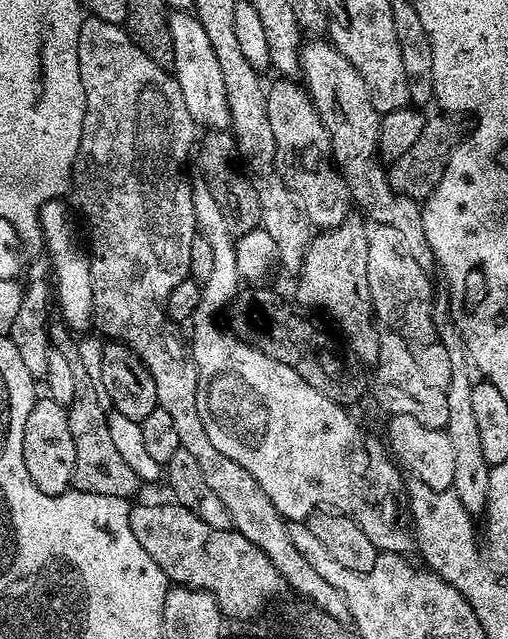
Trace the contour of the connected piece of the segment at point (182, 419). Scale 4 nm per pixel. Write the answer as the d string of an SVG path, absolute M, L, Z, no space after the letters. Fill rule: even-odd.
M86 16L82 19L82 27L80 28L80 40L78 41L78 59L80 60L80 80L84 84L84 100L86 101L86 115L84 116L84 124L82 125L82 139L80 140L80 174L82 170L82 183L78 186L78 210L82 214L86 214L86 226L90 229L90 246L88 245L88 257L90 259L90 271L92 272L92 292L94 293L94 326L97 329L102 329L107 334L107 339L117 340L126 346L127 349L134 355L137 355L139 361L148 368L148 372L152 374L152 381L156 384L156 396L158 397L158 405L164 408L164 412L169 412L172 415L172 420L176 427L176 432L180 436L180 447L187 450L190 455L197 461L200 467L201 474L204 475L204 480L208 484L208 488L212 488L212 492L216 492L216 496L220 496L220 500L224 504L224 508L228 508L228 516L232 516L232 527L238 533L244 535L248 540L252 540L252 544L256 544L256 548L260 548L260 552L264 552L264 556L268 556L268 560L272 560L272 564L276 568L276 572L280 572L283 583L287 587L290 586L299 594L300 597L306 598L313 605L317 606L323 614L332 616L336 620L344 623L351 621L350 609L344 600L344 596L336 588L332 588L332 584L328 584L328 580L324 580L324 576L320 576L320 572L316 572L316 568L312 568L312 564L308 564L308 560L304 560L304 556L300 552L300 548L296 548L296 544L292 542L290 528L287 519L282 517L282 513L272 504L272 500L268 500L268 496L264 492L264 488L260 488L260 484L256 484L256 480L248 472L248 468L240 468L240 464L236 464L236 460L228 460L228 456L224 456L224 452L220 452L212 445L212 440L208 440L208 432L204 432L204 424L200 420L200 412L196 404L198 394L198 376L197 367L190 357L187 347L178 339L175 323L171 322L166 312L166 301L172 292L172 288L176 288L176 284L180 284L185 278L190 277L190 261L192 260L192 240L196 236L198 229L196 216L193 214L193 190L192 178L186 175L186 157L192 154L192 147L196 142L196 127L192 116L188 116L188 108L184 105L184 96L180 92L180 84L174 79L171 71L160 68L160 64L156 64L154 60L147 56L138 45L134 43L134 39L126 33L122 26L116 24L108 24L108 20L100 20L93 16Z

